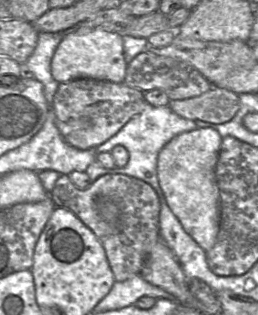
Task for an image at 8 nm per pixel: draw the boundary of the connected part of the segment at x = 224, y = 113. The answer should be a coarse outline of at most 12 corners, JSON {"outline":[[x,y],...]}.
{"outline":[[213,87],[170,100],[180,117],[223,124],[240,109],[239,95]]}

